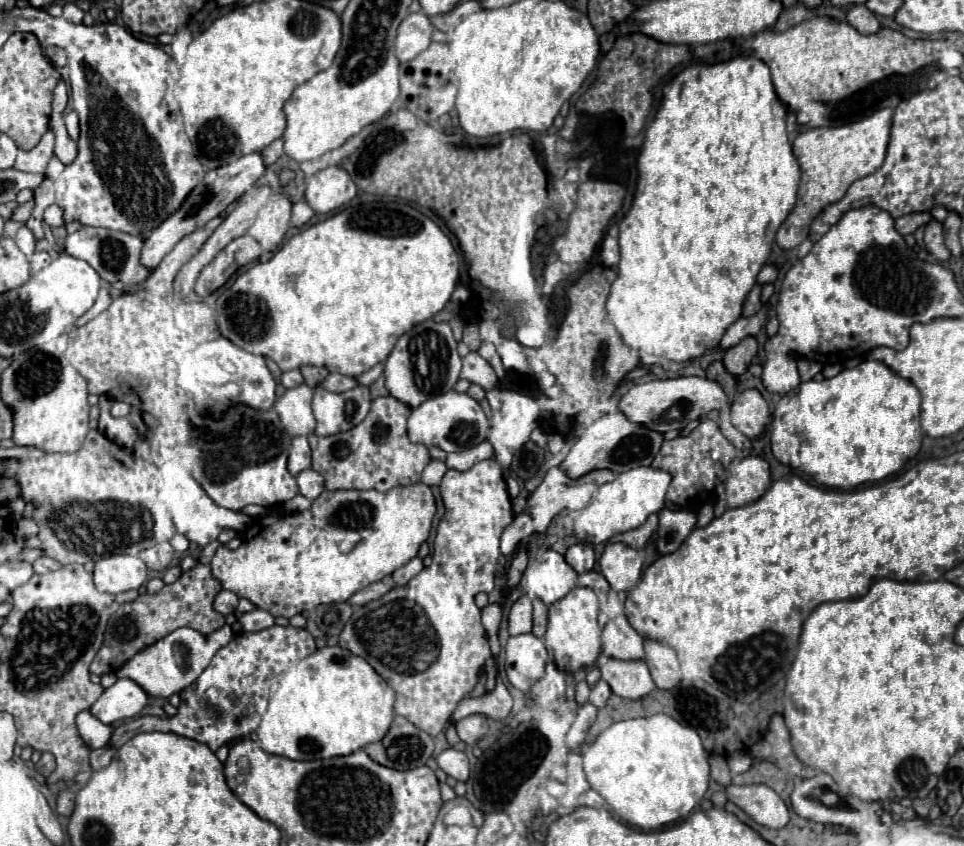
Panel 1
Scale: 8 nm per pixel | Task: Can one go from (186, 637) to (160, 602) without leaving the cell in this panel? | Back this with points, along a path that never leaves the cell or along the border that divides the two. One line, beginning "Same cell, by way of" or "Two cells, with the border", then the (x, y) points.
Two cells, with the border (155, 642), (179, 627), (191, 627), (191, 629), (196, 629), (202, 634), (209, 634), (213, 631)

